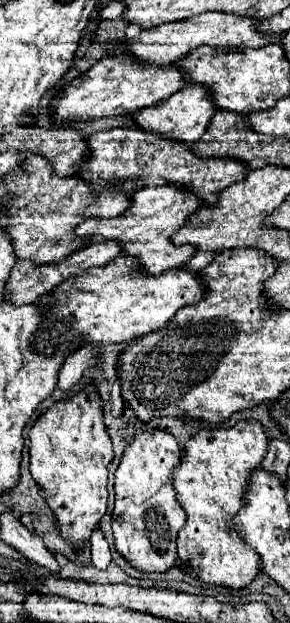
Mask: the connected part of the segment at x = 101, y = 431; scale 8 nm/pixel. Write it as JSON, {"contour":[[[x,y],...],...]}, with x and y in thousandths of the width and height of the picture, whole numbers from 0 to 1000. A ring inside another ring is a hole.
{"contour":[[[297,620],[241,642],[193,645],[103,690],[103,761],[186,825],[200,857],[276,883],[366,825],[372,745],[393,732],[352,652],[331,623]]]}

